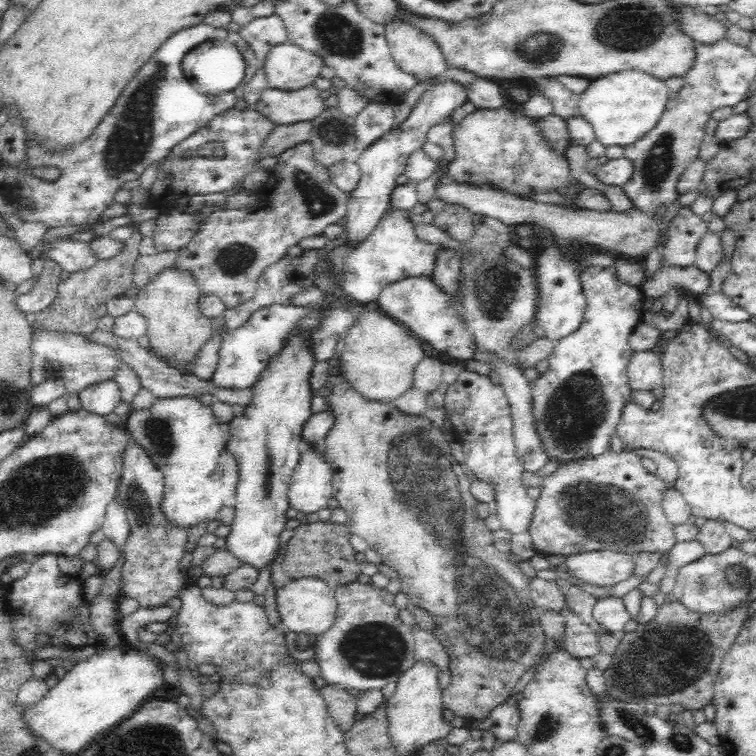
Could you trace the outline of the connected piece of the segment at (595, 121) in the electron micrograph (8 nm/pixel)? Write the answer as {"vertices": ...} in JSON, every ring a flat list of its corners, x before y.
{"vertices":[[636,69,615,72,591,81,591,85,579,94,581,99,577,109,579,114,592,124,596,140,607,147,623,147,642,138,646,132,654,128,670,98,665,80]]}

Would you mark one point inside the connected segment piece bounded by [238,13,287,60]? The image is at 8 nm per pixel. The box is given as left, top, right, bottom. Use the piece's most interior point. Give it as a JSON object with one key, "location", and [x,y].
{"location":[264,32]}

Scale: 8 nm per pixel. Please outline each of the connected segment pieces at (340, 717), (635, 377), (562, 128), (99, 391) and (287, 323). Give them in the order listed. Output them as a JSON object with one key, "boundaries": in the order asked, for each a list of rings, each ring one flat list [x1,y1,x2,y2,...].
{"boundaries":[[[328,684,322,686,321,695,327,706,328,714,338,730,343,733,348,732,354,726,356,714,359,713,356,700,352,699,352,695,347,690]],[[655,349,633,352,627,365,627,377,632,390,659,392,663,366]],[[552,113,536,117,533,119,533,124,539,130,541,140,545,142,549,152,553,152,559,158,566,160,566,152,568,152,570,144,573,144,570,129,568,129,568,121,564,117]],[[114,377,90,384,79,392,81,408,100,416,110,415,121,401,120,387]],[[272,304,256,310,242,326,226,331,226,337,219,351,219,364,212,381,220,387,250,388,256,377,263,371,270,358,278,354,289,330,306,314,306,308,291,304]]]}

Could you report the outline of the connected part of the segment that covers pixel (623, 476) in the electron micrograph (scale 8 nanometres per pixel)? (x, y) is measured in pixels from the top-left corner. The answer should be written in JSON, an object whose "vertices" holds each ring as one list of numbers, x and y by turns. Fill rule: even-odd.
{"vertices":[[606,451,600,456,588,458,588,460,576,460,576,462,562,464,556,467,556,470,550,476,544,477,540,489,540,494,535,500,534,518,530,522,530,535,532,535,532,543,543,556,550,555,574,555,579,552,590,552,595,550,610,549,613,551,624,552,628,555,637,555,642,552,658,552,664,556,676,544,676,535,673,531,673,525,667,522,667,516,661,507,661,490,666,486,662,479,655,473,648,472,645,469,643,458,638,456,638,453,621,451,614,453,613,451]]}

